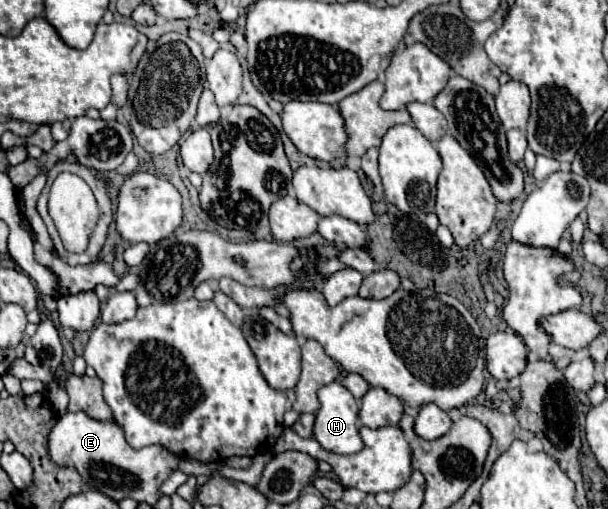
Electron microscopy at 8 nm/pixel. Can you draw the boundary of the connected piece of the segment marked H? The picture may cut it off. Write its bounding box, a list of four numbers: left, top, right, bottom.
[314,381,364,455]

